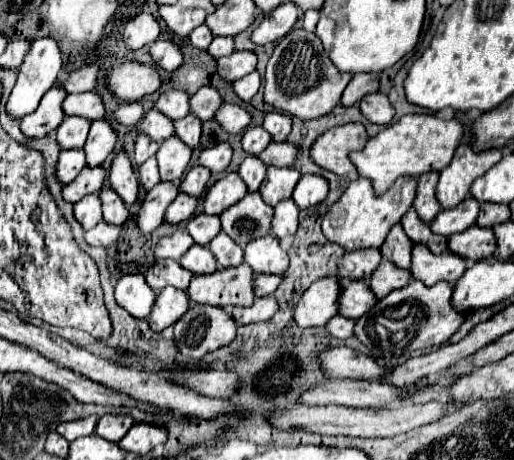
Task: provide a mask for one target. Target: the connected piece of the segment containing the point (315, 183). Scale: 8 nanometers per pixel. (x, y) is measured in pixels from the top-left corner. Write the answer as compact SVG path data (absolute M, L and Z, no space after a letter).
M302 175L292 193L292 199L298 205L298 209L308 209L322 203L326 199L326 193L328 193L326 179L318 175Z

